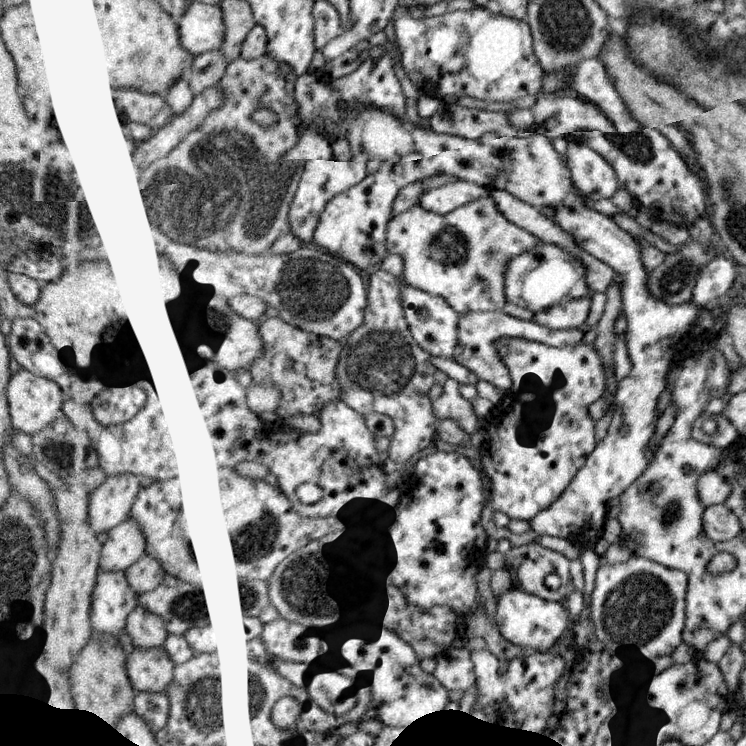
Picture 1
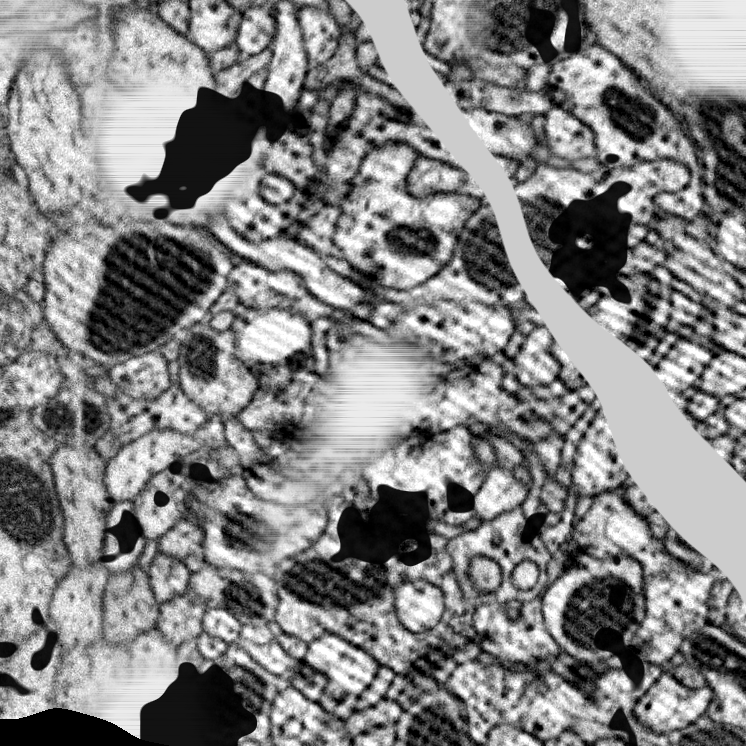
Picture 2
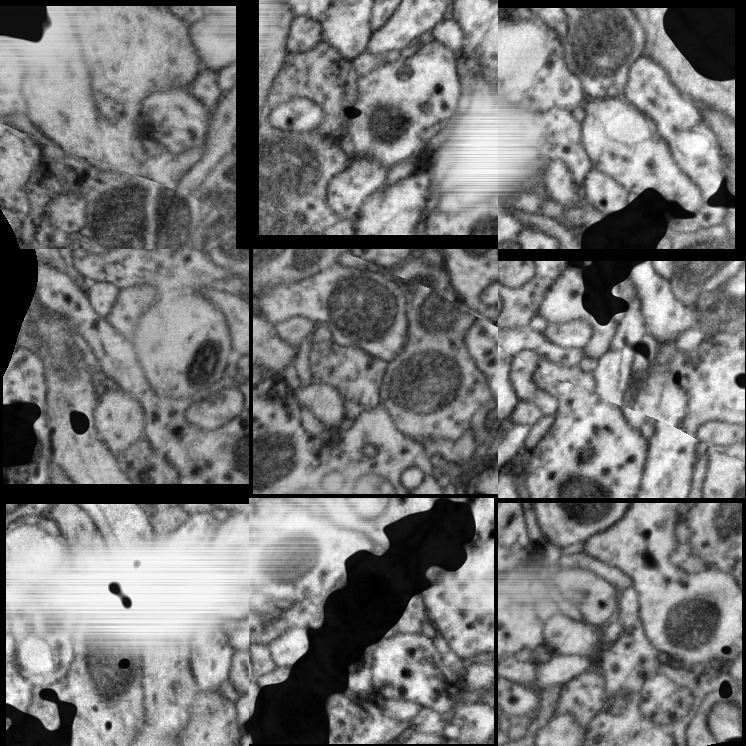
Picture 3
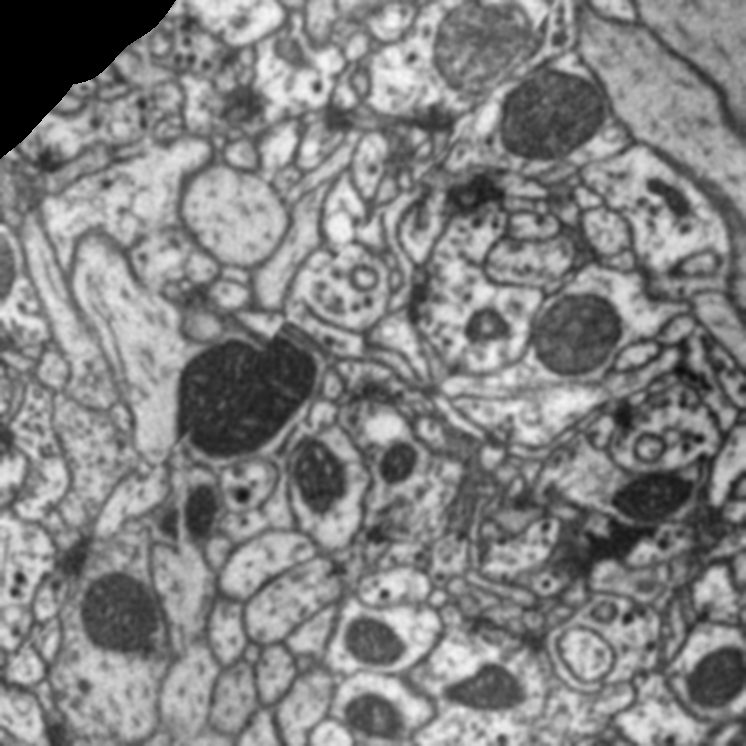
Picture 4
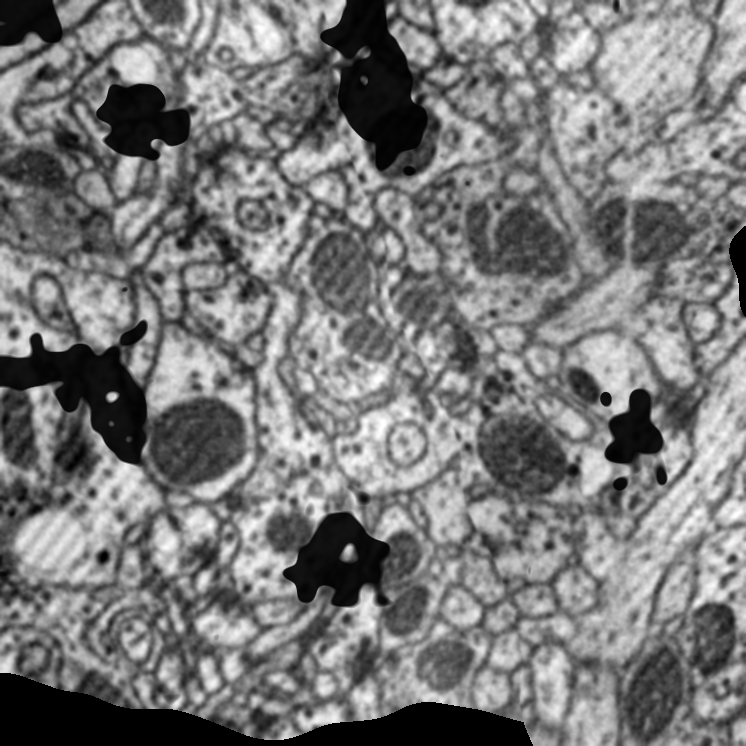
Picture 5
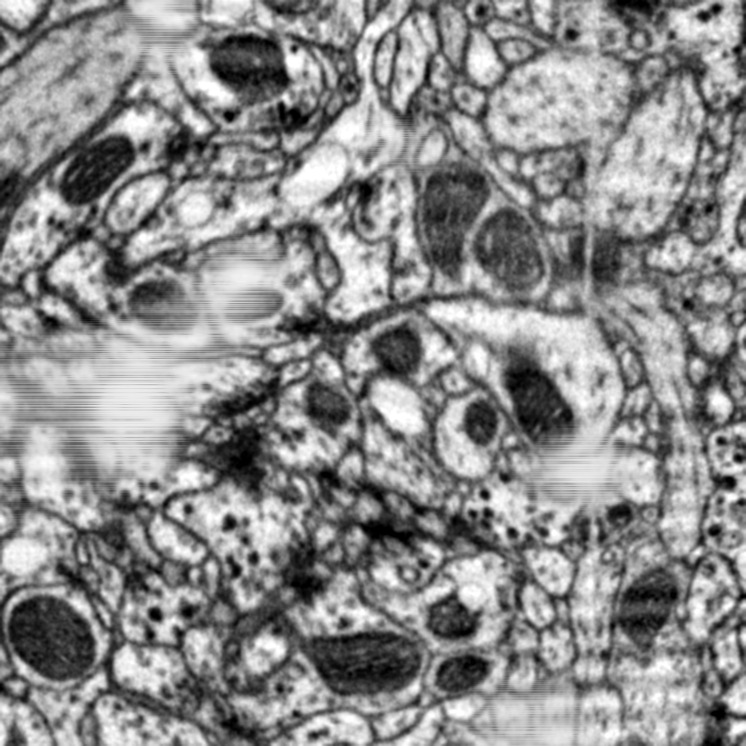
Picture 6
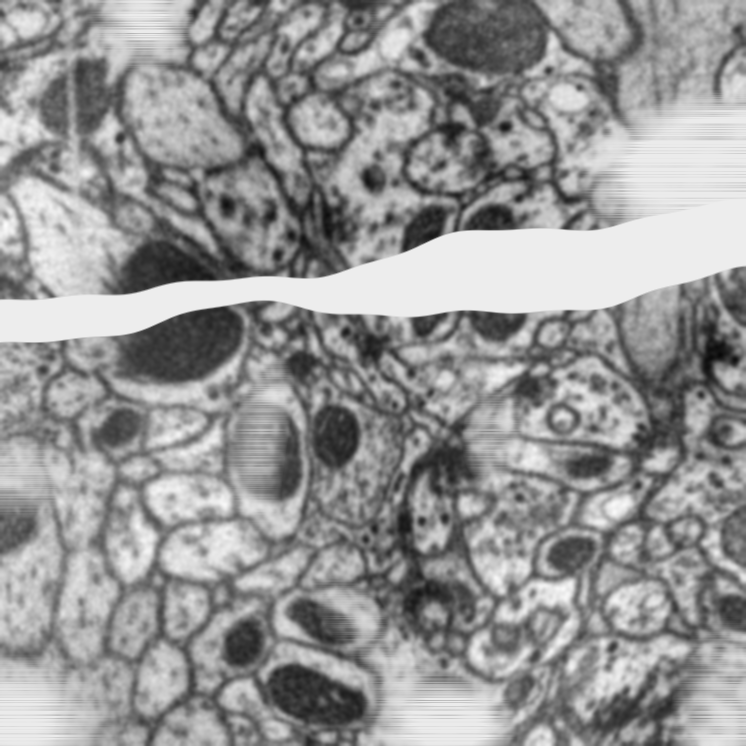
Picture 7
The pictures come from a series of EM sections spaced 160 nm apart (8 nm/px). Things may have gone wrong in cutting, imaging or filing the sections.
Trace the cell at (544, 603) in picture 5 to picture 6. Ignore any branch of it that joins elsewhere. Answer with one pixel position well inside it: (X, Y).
(521, 639)

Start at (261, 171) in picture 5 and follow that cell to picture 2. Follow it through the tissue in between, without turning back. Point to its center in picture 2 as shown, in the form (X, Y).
(403, 240)

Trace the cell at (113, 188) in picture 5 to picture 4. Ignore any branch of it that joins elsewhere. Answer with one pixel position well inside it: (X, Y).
(608, 233)

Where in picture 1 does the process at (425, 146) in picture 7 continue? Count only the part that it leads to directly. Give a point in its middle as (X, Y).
(445, 200)

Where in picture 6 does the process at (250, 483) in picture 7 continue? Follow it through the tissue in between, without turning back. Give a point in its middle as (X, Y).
(467, 432)

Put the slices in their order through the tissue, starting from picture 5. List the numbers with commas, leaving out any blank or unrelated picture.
5, 3, 1, 6, 2, 4, 7

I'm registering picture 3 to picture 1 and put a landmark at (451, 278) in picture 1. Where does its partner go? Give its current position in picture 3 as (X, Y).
(478, 281)

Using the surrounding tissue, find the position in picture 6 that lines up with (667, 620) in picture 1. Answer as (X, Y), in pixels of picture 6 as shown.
(16, 641)

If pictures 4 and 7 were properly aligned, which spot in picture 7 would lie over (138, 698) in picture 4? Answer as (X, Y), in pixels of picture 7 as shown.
(32, 639)

